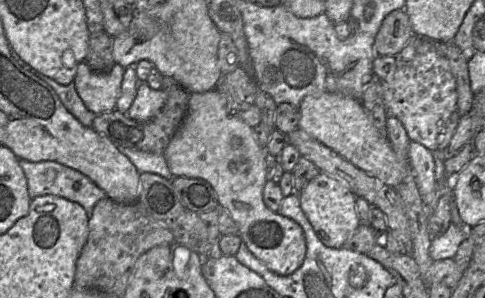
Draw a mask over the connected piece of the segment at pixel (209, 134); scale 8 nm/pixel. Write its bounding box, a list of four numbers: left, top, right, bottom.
[164,89,306,276]

